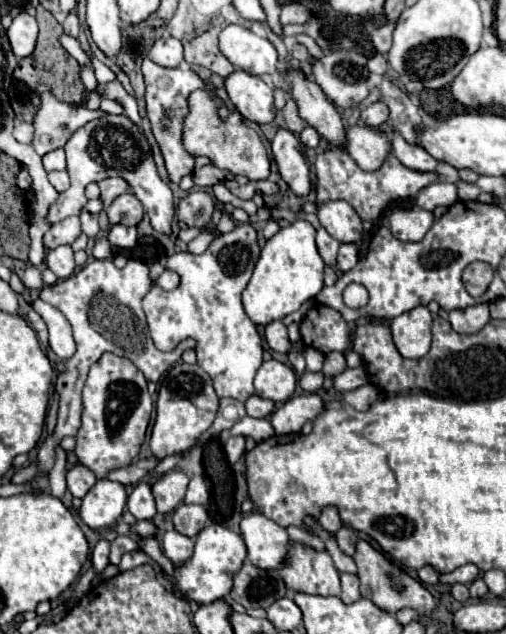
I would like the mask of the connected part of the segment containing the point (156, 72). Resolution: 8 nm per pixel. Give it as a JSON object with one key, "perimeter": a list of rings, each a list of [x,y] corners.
{"perimeter":[[[143,59],[143,65],[141,65],[141,73],[145,77],[145,99],[147,99],[147,115],[149,115],[149,121],[151,121],[151,129],[153,129],[153,135],[161,147],[161,153],[165,157],[165,167],[167,167],[167,173],[171,177],[171,181],[179,183],[183,175],[191,175],[193,173],[193,163],[195,163],[195,157],[191,157],[183,143],[181,143],[181,127],[183,127],[183,117],[187,113],[187,97],[191,91],[195,89],[201,89],[205,87],[203,79],[191,71],[191,69],[167,69],[167,67],[161,67],[157,63],[153,63],[151,59]]]}

